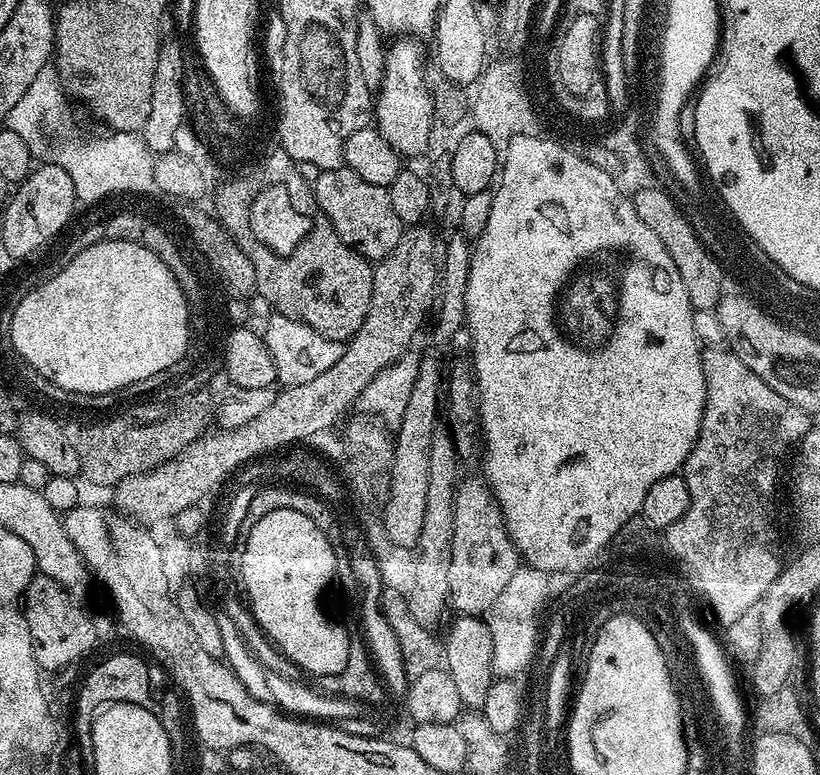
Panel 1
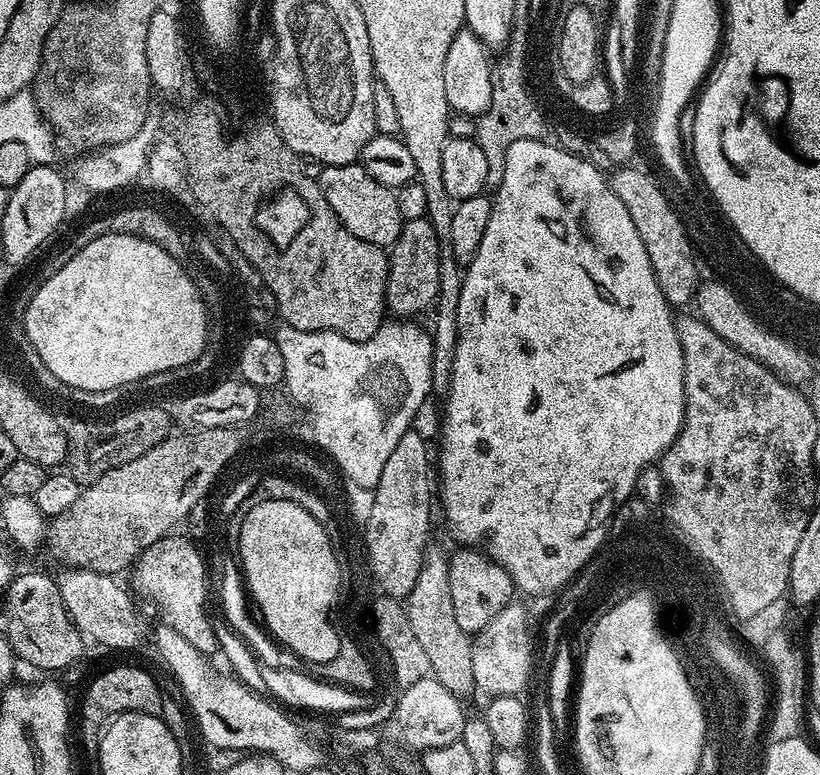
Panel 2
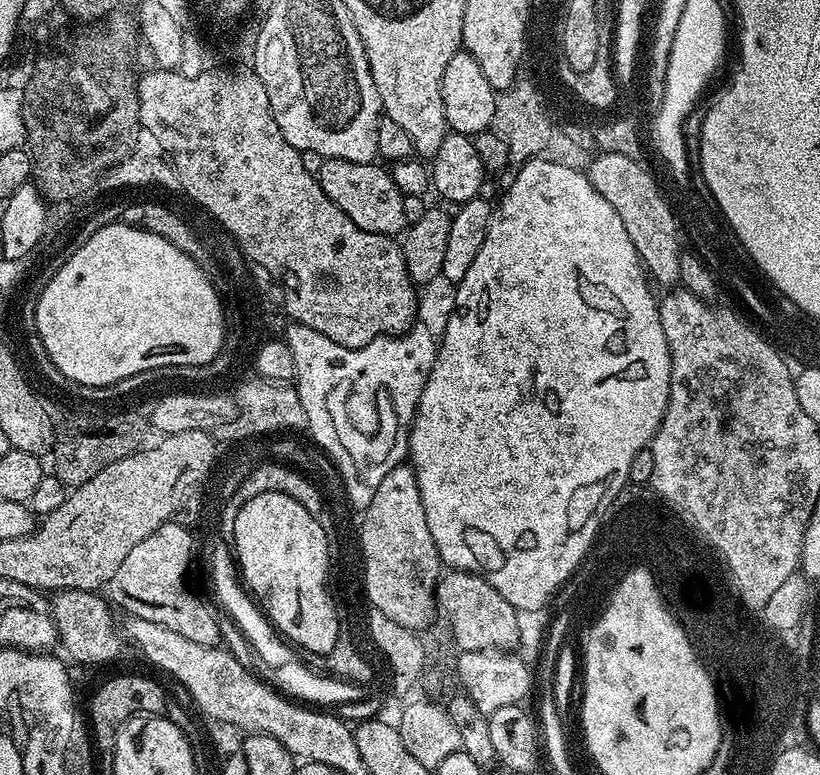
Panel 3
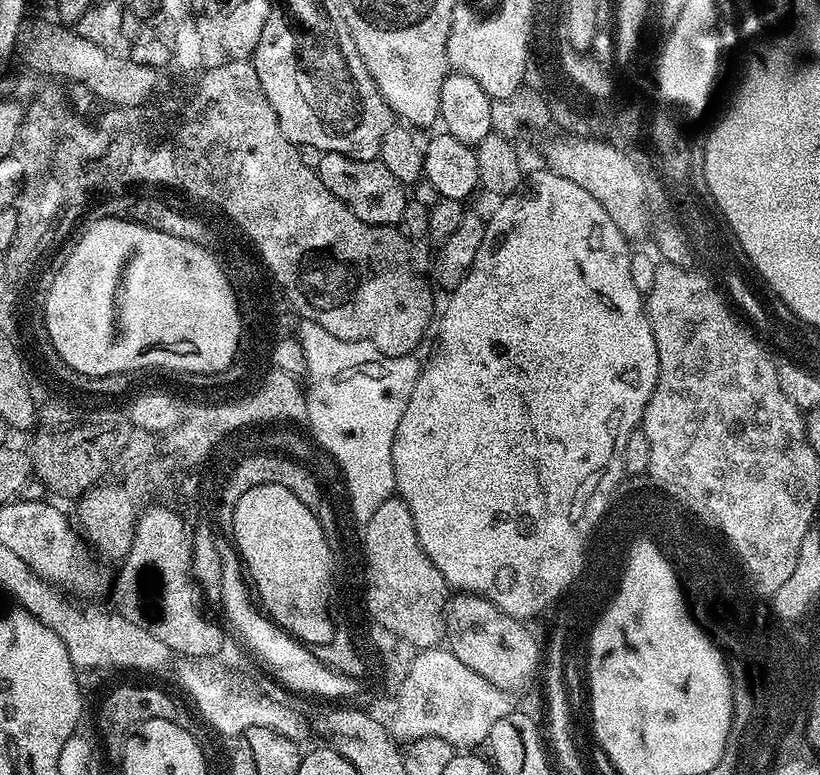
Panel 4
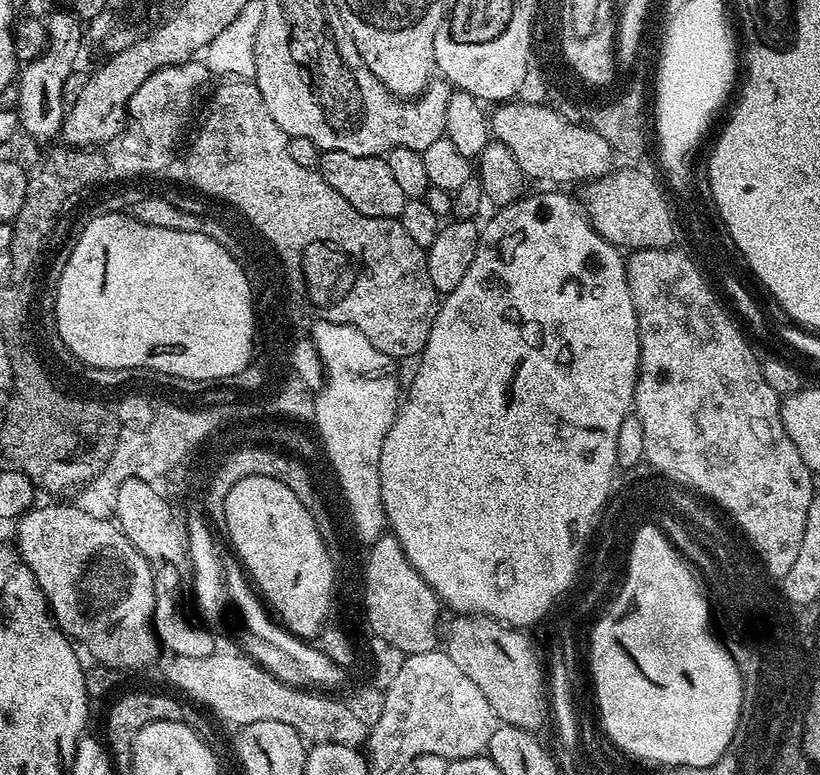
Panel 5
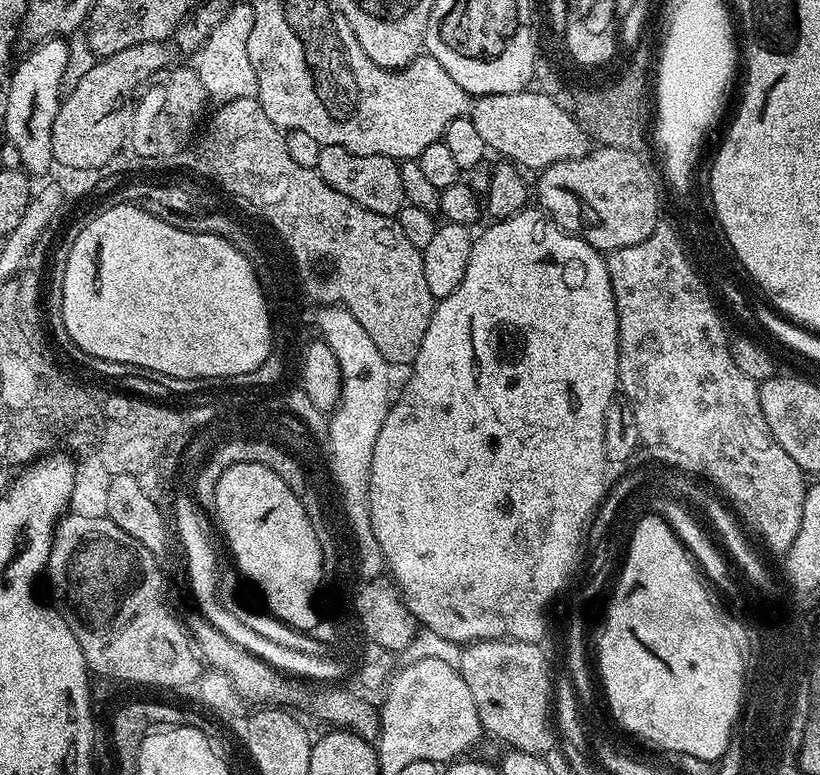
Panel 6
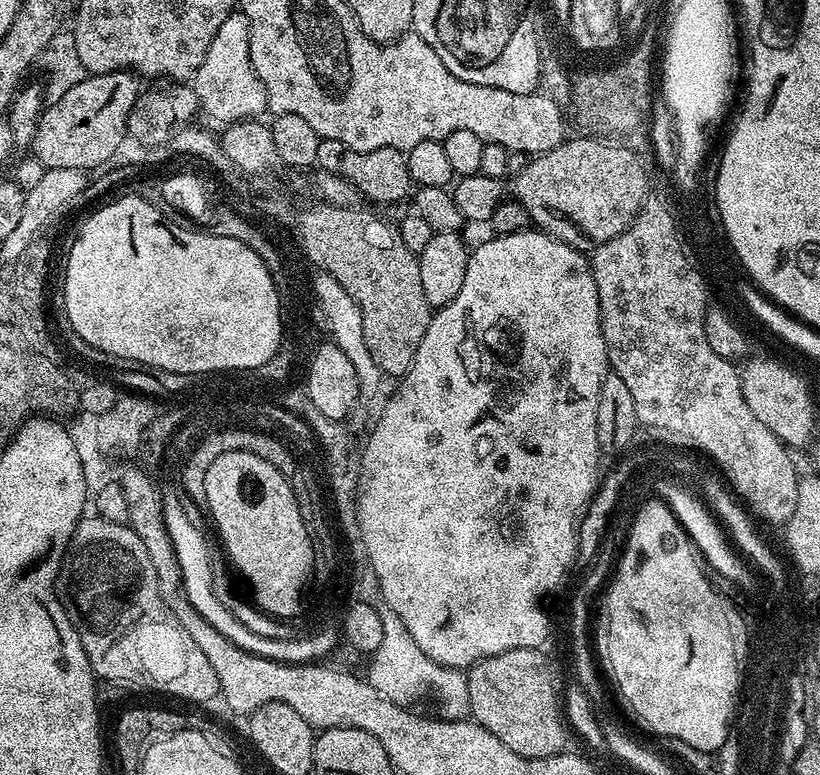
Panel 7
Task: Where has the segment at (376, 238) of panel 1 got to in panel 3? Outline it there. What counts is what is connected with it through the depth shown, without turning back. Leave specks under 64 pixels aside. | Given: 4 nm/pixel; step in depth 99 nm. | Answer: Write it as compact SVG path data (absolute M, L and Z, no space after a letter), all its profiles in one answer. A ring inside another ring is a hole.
M325 158L318 177L322 190L326 190L326 198L354 222L354 226L362 226L362 230L370 230L370 234L386 234L393 238L403 233L408 219L406 210L402 210L405 195L398 190L391 171L387 167L379 168L379 163L346 162Z

